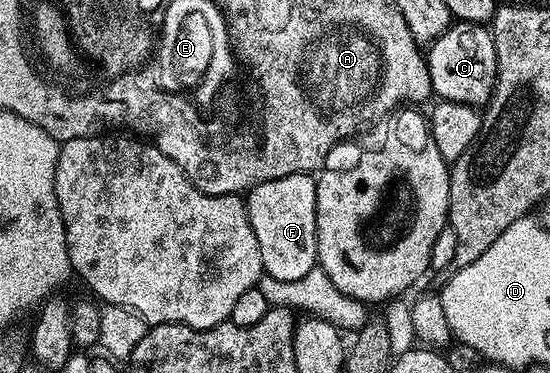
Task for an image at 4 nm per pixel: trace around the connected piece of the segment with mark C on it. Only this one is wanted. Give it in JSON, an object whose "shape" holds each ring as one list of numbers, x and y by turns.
{"shape":[[452,22,441,37,437,37,426,48,425,60,429,71,429,81,432,92,440,100,448,99,454,103,464,103,470,107,479,109,491,102,491,96,495,93,495,74,497,73,497,53,493,49,493,37,490,30,481,23]]}

